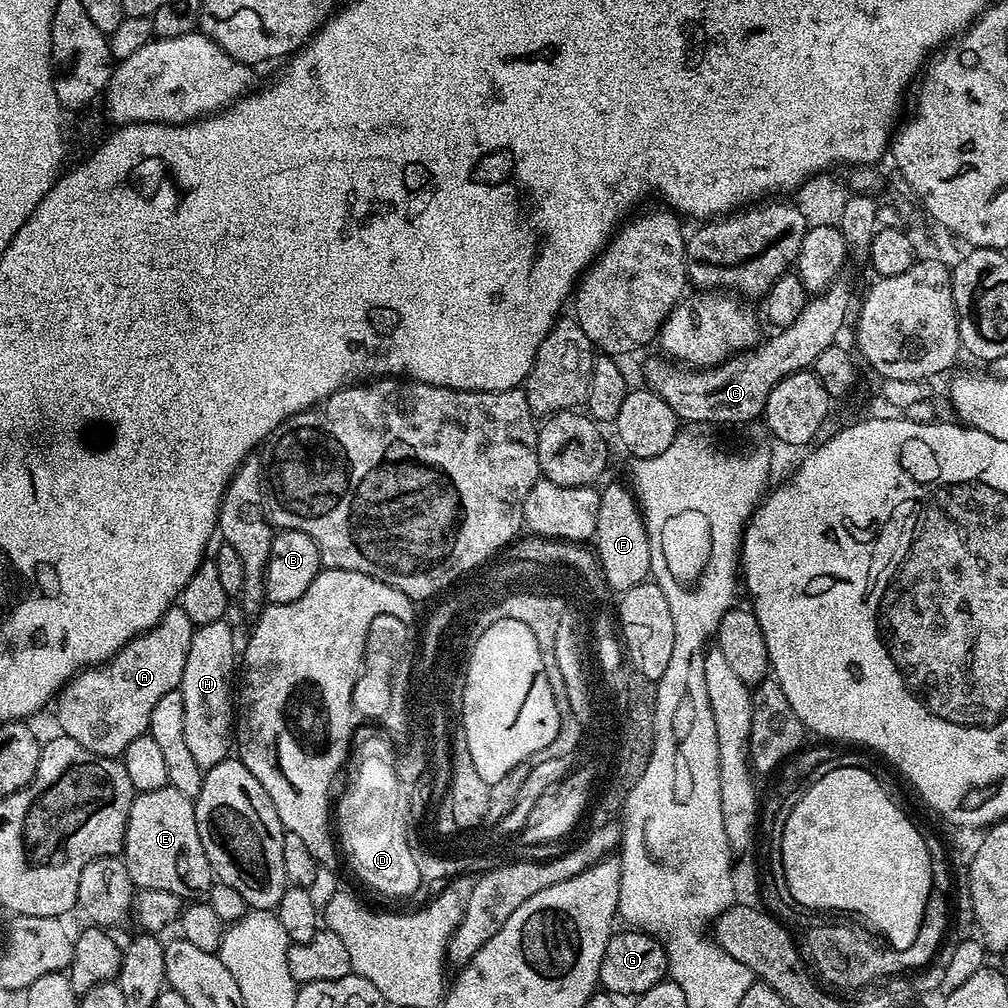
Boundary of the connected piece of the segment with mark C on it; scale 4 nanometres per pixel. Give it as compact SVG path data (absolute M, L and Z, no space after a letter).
M837 278L825 292L815 293L802 310L802 314L798 314L798 318L794 318L790 326L779 329L773 340L765 339L755 348L737 352L735 356L728 357L712 368L689 368L668 358L648 360L644 364L643 383L670 405L677 420L689 420L692 423L689 425L692 426L748 424L751 420L759 421L764 415L770 390L774 390L774 386L778 386L782 378L811 369L818 354L822 354L826 346L841 339L840 331L847 320L849 323L853 308L851 286L844 278Z

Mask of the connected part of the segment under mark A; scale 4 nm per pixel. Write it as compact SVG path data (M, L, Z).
M180 606L167 608L164 616L160 619L159 624L155 624L150 630L146 630L141 636L136 636L130 642L126 642L126 646L122 646L117 650L116 655L111 660L107 660L104 664L97 664L94 668L85 668L83 672L77 672L63 688L60 689L55 697L56 704L56 724L61 733L70 738L74 738L74 742L78 742L78 746L86 746L86 750L90 750L99 756L111 756L113 758L123 757L126 746L130 746L130 742L134 742L134 738L145 735L150 726L150 714L154 714L154 706L166 694L177 691L182 682L182 670L186 670L186 654L190 654L190 638L194 627L190 618L186 616L186 612Z

